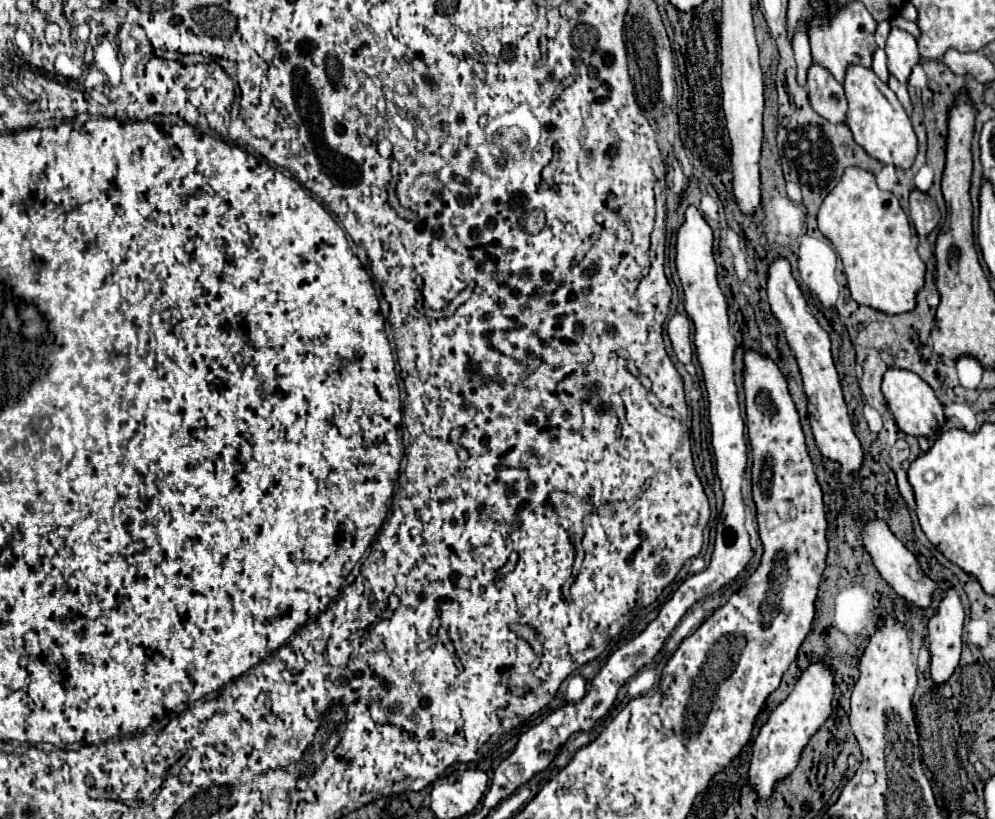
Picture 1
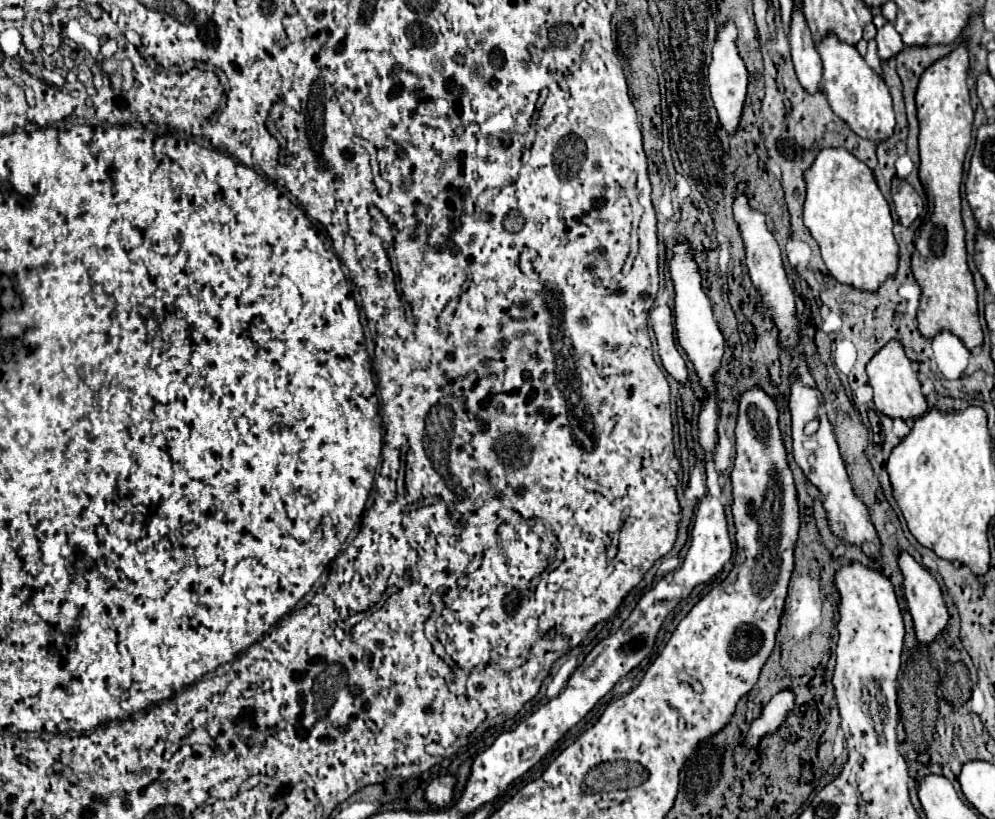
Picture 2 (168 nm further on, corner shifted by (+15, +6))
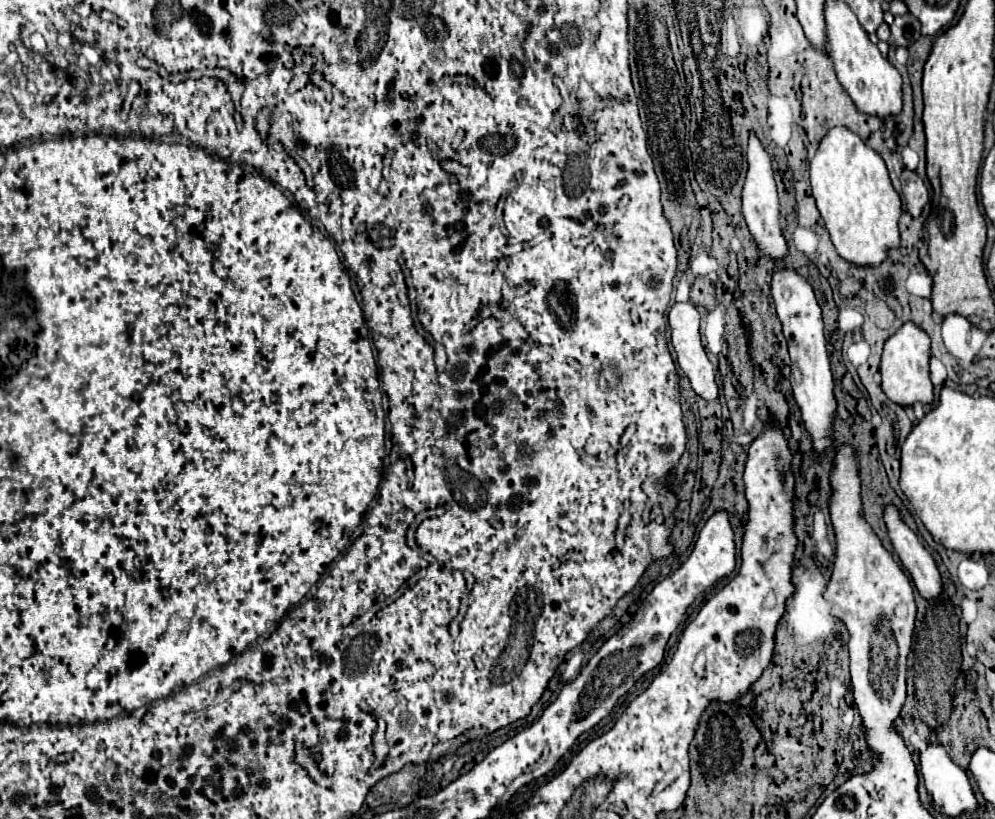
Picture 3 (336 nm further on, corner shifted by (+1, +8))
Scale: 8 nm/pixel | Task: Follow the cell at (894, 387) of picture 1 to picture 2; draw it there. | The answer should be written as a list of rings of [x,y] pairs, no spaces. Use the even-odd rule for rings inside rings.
[[[888,342],[866,366],[868,382],[874,390],[874,404],[876,408],[888,416],[888,418],[902,418],[902,420],[916,420],[926,414],[926,398],[920,390],[920,382],[916,378],[916,372],[912,370],[910,360],[906,358],[902,346],[898,342]]]

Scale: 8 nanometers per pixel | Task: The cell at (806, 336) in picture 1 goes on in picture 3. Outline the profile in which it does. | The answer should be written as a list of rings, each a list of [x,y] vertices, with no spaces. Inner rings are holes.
[[[750,132],[748,136],[748,176],[744,182],[744,190],[742,190],[742,212],[746,218],[746,224],[752,232],[752,236],[756,238],[760,250],[768,256],[768,258],[784,258],[786,256],[786,240],[782,236],[780,230],[780,214],[778,214],[778,194],[776,194],[776,182],[774,182],[774,174],[772,174],[772,158],[770,154],[764,150],[764,144],[760,142],[760,138]]]

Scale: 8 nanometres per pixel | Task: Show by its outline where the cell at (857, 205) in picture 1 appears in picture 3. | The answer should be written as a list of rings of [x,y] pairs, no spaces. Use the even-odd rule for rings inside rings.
[[[846,126],[830,128],[826,136],[820,140],[820,148],[810,162],[810,182],[812,182],[812,196],[816,198],[818,210],[824,218],[830,238],[844,260],[856,266],[878,266],[888,256],[890,248],[898,248],[900,244],[898,218],[902,214],[900,196],[890,182],[882,156],[876,150],[872,150],[858,134],[854,134]]]

